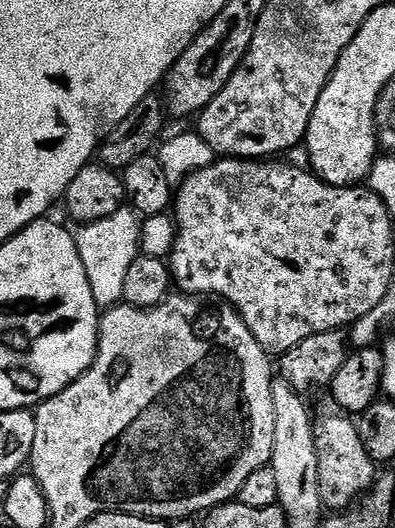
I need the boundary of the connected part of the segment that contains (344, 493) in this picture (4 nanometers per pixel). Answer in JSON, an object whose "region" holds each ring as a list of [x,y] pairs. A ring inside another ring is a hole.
{"region":[[[346,413],[323,414],[314,419],[317,469],[321,479],[321,500],[331,512],[346,512],[375,485],[377,464],[361,444],[359,427]]]}

